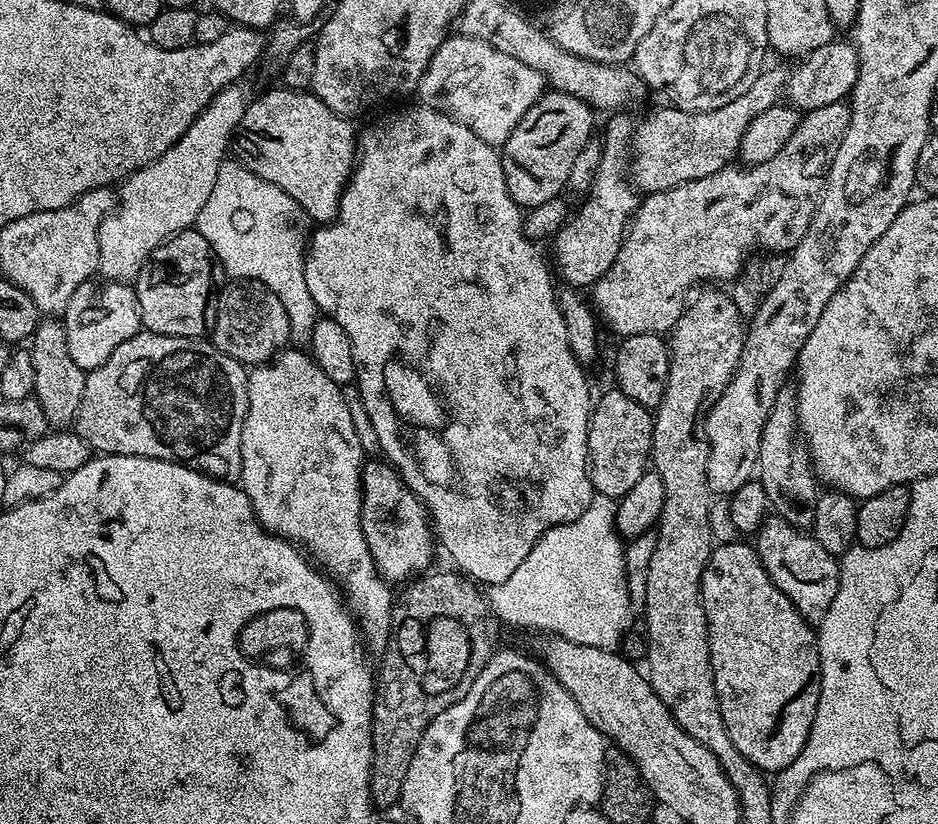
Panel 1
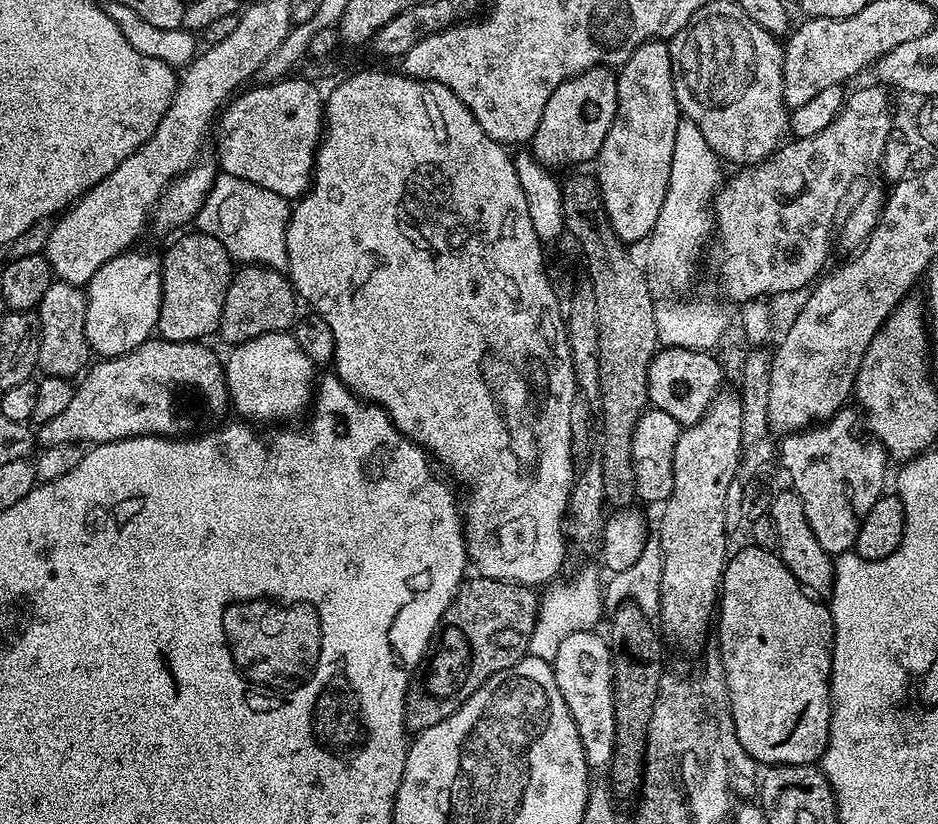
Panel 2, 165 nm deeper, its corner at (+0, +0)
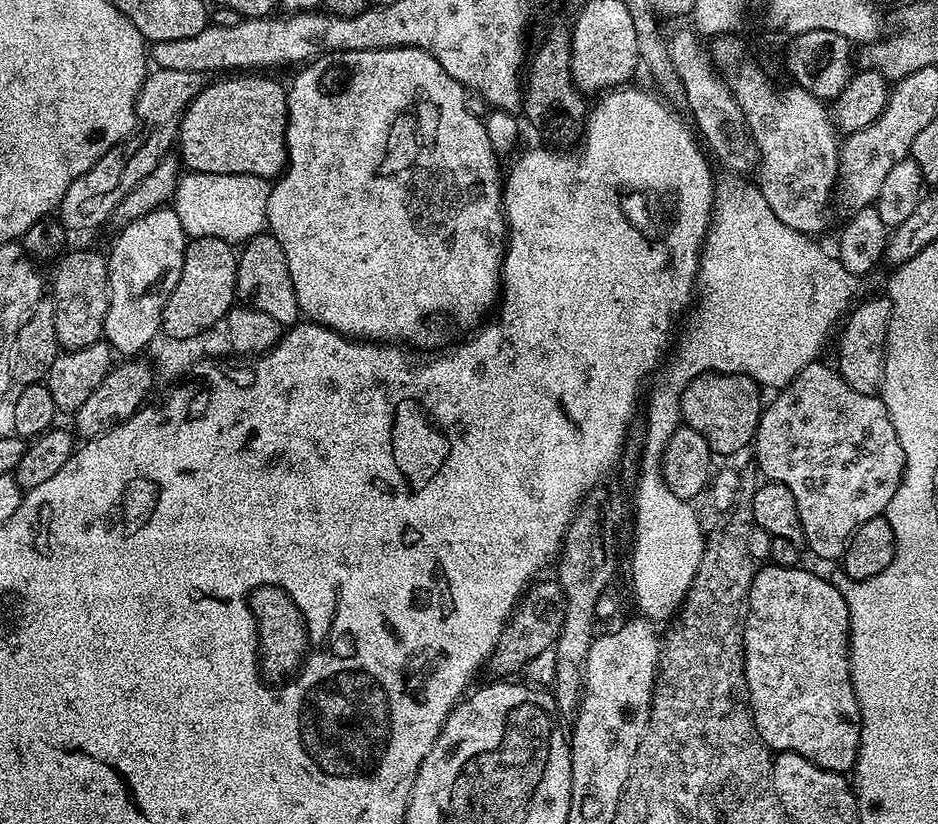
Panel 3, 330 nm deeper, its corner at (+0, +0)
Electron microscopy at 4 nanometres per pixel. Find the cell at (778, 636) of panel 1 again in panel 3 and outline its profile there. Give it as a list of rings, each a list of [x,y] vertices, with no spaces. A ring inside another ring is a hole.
[[[765,565],[754,574],[744,617],[744,673],[752,721],[773,753],[793,752],[831,772],[851,773],[860,753],[860,707],[850,678],[846,598],[835,583],[807,572],[804,566]]]

